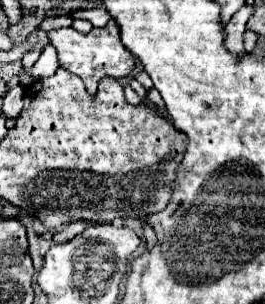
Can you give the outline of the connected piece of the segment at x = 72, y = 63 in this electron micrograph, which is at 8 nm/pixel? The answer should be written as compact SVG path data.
M110 19L102 29L92 29L88 35L78 33L72 27L66 27L66 29L50 31L48 39L58 49L60 65L64 69L68 69L70 73L76 73L84 81L90 95L94 95L98 81L102 77L106 77L106 75L114 77L114 79L128 77L136 65L134 55L120 41L120 31L118 31L118 25L114 25L114 19Z

